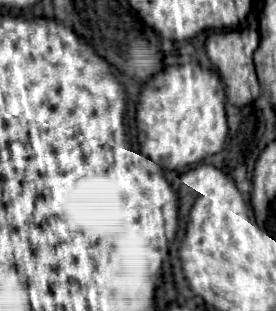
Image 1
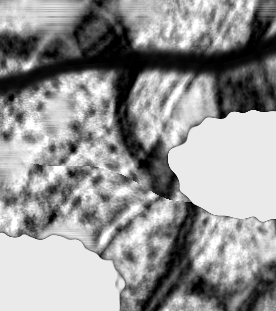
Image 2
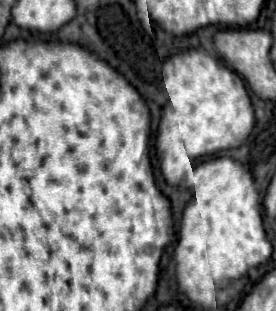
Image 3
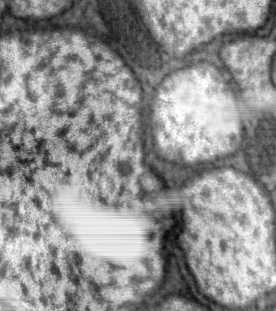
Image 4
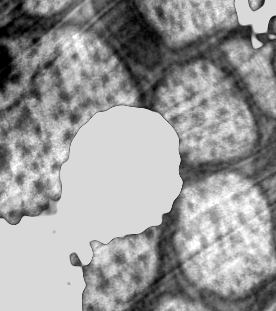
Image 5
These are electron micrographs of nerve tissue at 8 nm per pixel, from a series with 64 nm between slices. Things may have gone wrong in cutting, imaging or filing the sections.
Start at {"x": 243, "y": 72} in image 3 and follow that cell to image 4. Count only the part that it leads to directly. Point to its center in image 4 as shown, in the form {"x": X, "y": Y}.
{"x": 249, "y": 57}

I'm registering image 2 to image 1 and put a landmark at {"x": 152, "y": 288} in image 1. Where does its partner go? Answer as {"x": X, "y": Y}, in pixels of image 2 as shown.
{"x": 156, "y": 277}

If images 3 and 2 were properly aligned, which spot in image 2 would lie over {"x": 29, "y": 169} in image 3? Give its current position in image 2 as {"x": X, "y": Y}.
{"x": 7, "y": 124}

